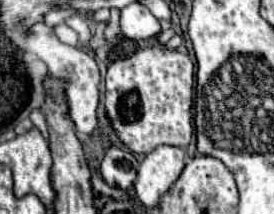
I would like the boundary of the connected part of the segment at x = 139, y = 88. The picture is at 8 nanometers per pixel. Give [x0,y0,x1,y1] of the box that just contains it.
[105,46,195,154]

